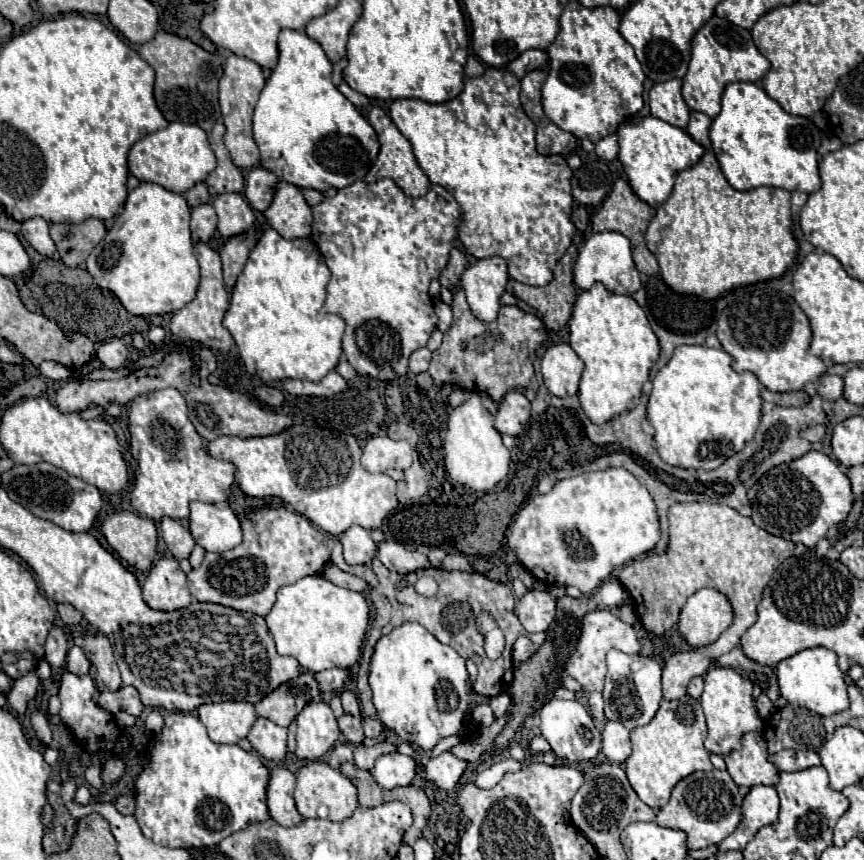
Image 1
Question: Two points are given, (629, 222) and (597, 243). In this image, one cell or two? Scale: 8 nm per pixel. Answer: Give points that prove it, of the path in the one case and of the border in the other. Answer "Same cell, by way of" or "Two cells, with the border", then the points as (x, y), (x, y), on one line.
Two cells, with the border (591, 232), (621, 232), (624, 236), (629, 237), (633, 247), (635, 265), (643, 277)

